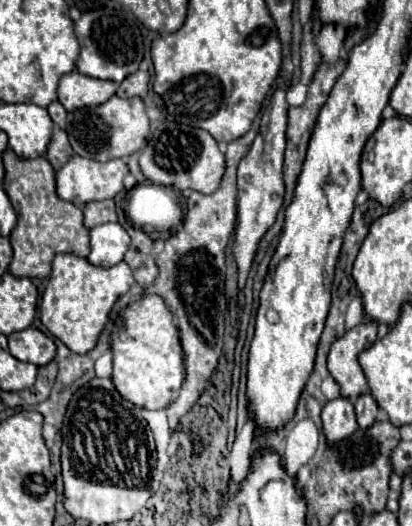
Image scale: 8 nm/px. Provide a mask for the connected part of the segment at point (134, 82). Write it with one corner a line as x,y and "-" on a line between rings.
134,72
132,76
128,76
128,80
124,80
118,88
118,96
120,98
132,98
132,96
140,96
144,98
148,94
148,82
150,82
150,74
148,72

